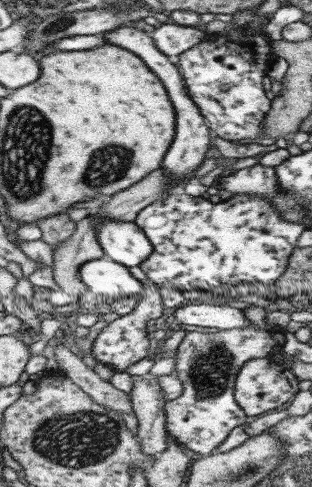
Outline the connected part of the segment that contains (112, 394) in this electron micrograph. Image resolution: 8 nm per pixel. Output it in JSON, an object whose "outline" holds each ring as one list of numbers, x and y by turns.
{"outline":[[60,343,54,349,55,359,59,369,69,378,79,390,83,391,91,401,111,411,133,414,130,396,114,389,104,379,101,379,93,370,87,368,81,358,69,352,67,343]]}

